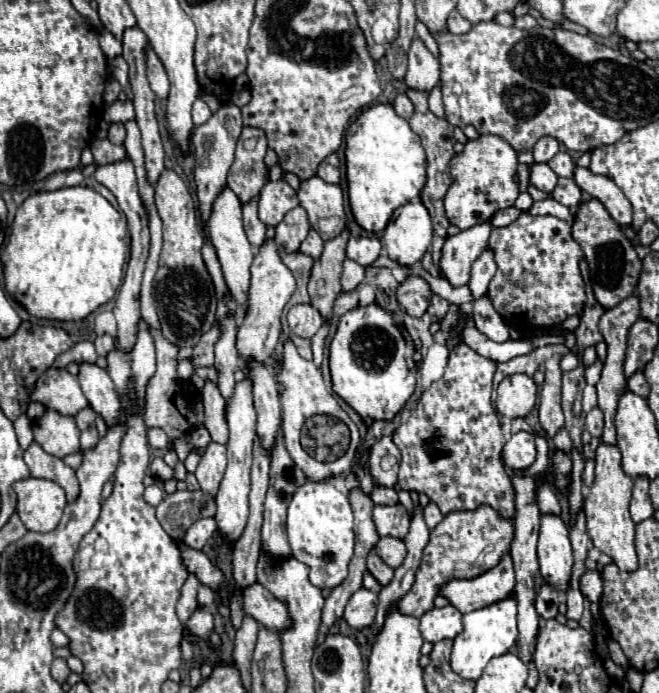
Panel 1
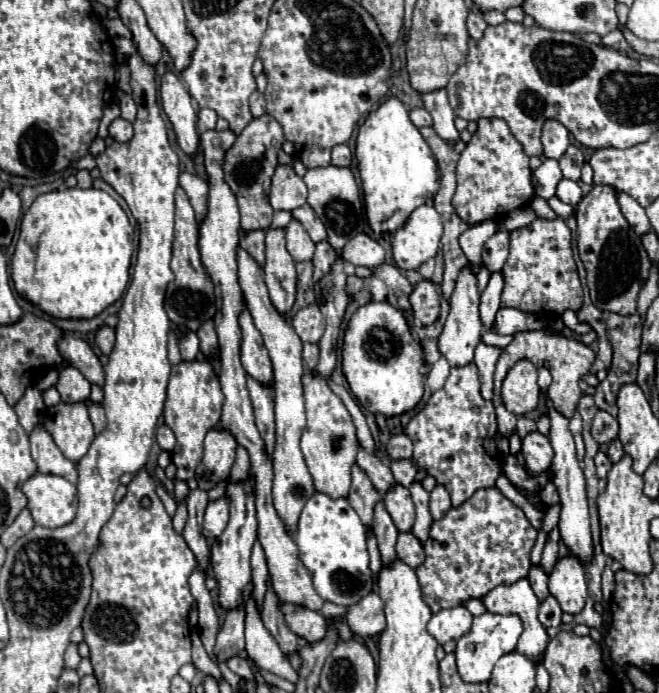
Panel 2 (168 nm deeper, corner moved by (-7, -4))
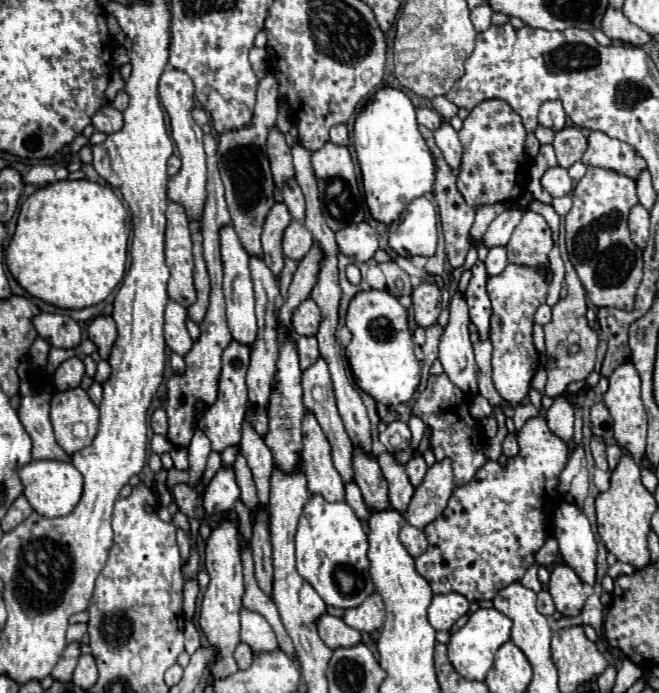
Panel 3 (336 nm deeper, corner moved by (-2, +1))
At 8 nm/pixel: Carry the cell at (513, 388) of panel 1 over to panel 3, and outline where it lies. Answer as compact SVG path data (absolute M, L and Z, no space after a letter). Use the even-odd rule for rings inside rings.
M507 265L505 271L497 277L487 279L487 293L493 305L491 317L491 341L493 341L493 383L499 395L511 405L517 407L531 389L531 379L539 369L539 355L533 347L533 313L545 303L547 283L531 267Z

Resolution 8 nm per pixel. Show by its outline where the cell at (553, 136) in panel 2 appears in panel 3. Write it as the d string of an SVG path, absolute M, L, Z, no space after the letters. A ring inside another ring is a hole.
M547 101L543 103L541 111L539 111L539 125L543 127L549 127L553 129L555 133L561 131L565 127L565 111L563 111L563 105L559 101Z

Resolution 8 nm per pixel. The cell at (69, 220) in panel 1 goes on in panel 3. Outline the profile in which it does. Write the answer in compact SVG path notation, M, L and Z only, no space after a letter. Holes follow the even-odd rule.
M57 181L29 195L19 211L15 235L7 247L5 263L17 283L33 297L59 309L83 309L101 303L123 279L131 233L130 219L121 199L93 181Z

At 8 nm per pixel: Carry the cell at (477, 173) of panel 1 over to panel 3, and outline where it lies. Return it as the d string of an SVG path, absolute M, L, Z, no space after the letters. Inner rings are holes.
M499 99L483 101L469 113L469 117L463 121L463 129L459 131L459 139L463 145L463 159L457 175L457 189L469 207L477 209L481 205L495 205L495 203L511 205L525 193L525 137L527 133L519 123L519 115L515 115L515 111L511 111L511 107L507 107L507 103Z

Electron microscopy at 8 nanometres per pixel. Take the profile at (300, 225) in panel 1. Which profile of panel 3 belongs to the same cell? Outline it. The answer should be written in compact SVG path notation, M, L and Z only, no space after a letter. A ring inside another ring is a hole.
M291 221L283 233L285 257L301 261L309 253L311 247L313 247L313 239L311 239L311 233L305 229L305 225L299 221Z

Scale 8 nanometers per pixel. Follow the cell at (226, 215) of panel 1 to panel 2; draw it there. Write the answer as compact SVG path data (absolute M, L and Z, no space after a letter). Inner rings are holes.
M238 250L238 282L242 288L244 302L254 318L256 328L260 330L264 344L270 352L272 368L274 368L274 392L276 392L276 444L272 452L274 460L274 506L278 516L284 520L286 530L292 534L298 524L298 516L306 504L306 500L316 492L312 484L312 476L308 474L308 466L304 462L304 454L300 450L300 436L304 432L306 416L304 416L304 388L302 388L302 376L304 376L304 362L302 362L302 340L296 336L294 328L288 324L286 316L280 314L266 290L266 282L262 278L262 272L258 264L244 252Z

